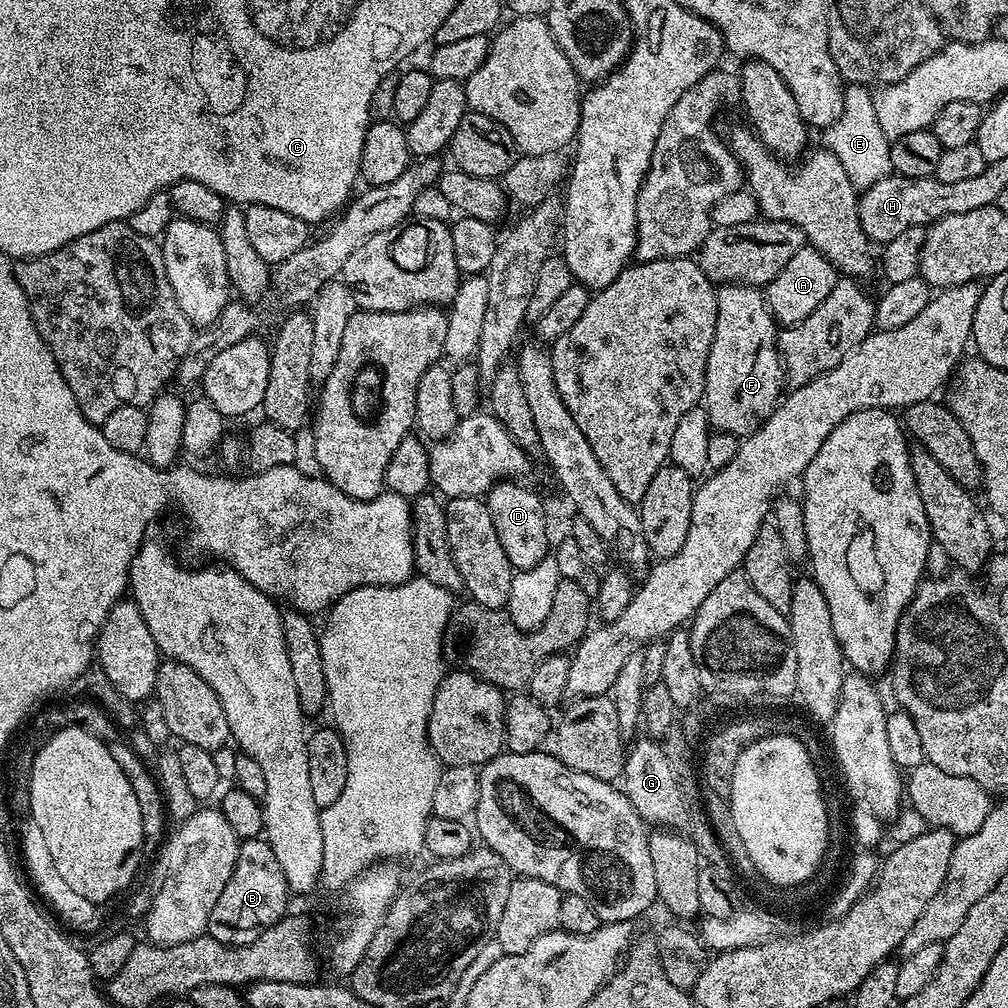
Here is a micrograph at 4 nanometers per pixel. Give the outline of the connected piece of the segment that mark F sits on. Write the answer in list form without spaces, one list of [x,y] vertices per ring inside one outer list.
[[[725,284],[717,287],[716,301],[718,322],[714,326],[714,342],[706,362],[702,407],[708,411],[709,425],[715,431],[729,432],[731,436],[743,438],[757,432],[764,420],[770,418],[786,388],[784,365],[778,347],[778,325],[759,287],[751,284]]]

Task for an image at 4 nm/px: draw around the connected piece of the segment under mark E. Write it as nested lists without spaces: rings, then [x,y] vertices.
[[[848,84],[844,90],[842,114],[829,128],[823,129],[823,147],[842,162],[842,170],[846,170],[846,178],[857,190],[874,186],[882,178],[892,172],[890,162],[890,141],[882,134],[882,126],[878,126],[878,117],[874,111],[872,92],[863,84]]]

